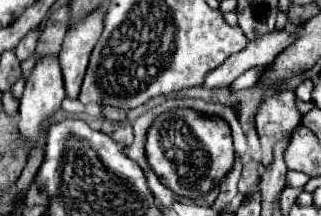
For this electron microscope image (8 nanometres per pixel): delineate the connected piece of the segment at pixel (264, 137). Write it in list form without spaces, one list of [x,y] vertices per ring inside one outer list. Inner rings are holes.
[[[293,91],[277,93],[263,101],[261,111],[255,117],[257,135],[261,139],[261,151],[263,151],[261,165],[265,167],[269,167],[273,161],[275,143],[283,141],[303,119],[295,101],[297,97]]]

